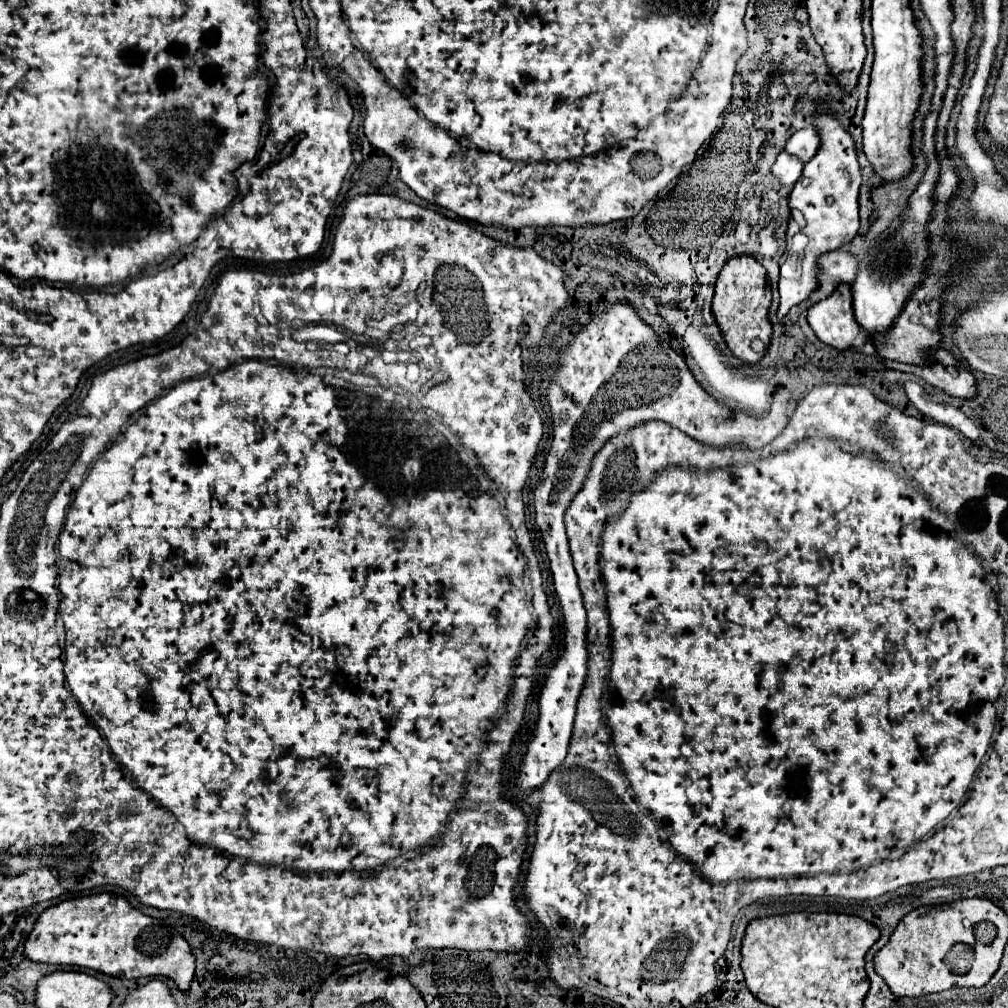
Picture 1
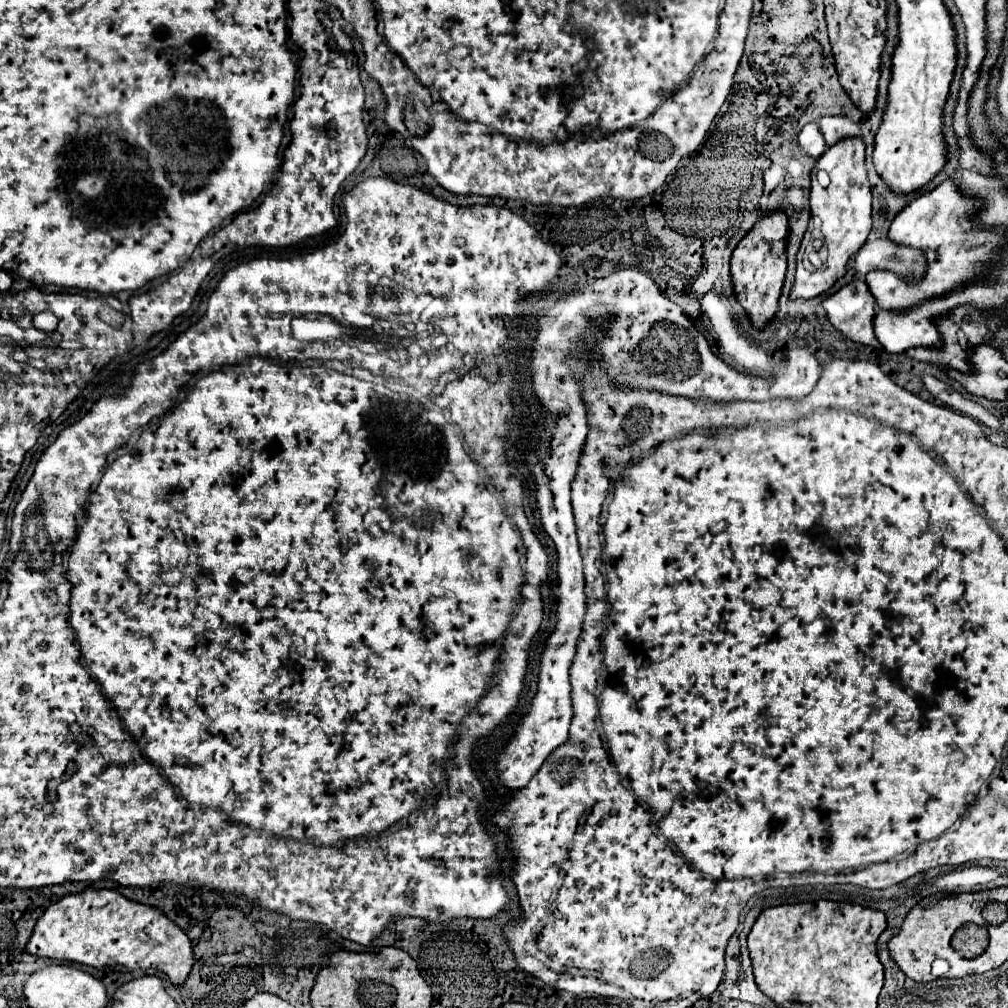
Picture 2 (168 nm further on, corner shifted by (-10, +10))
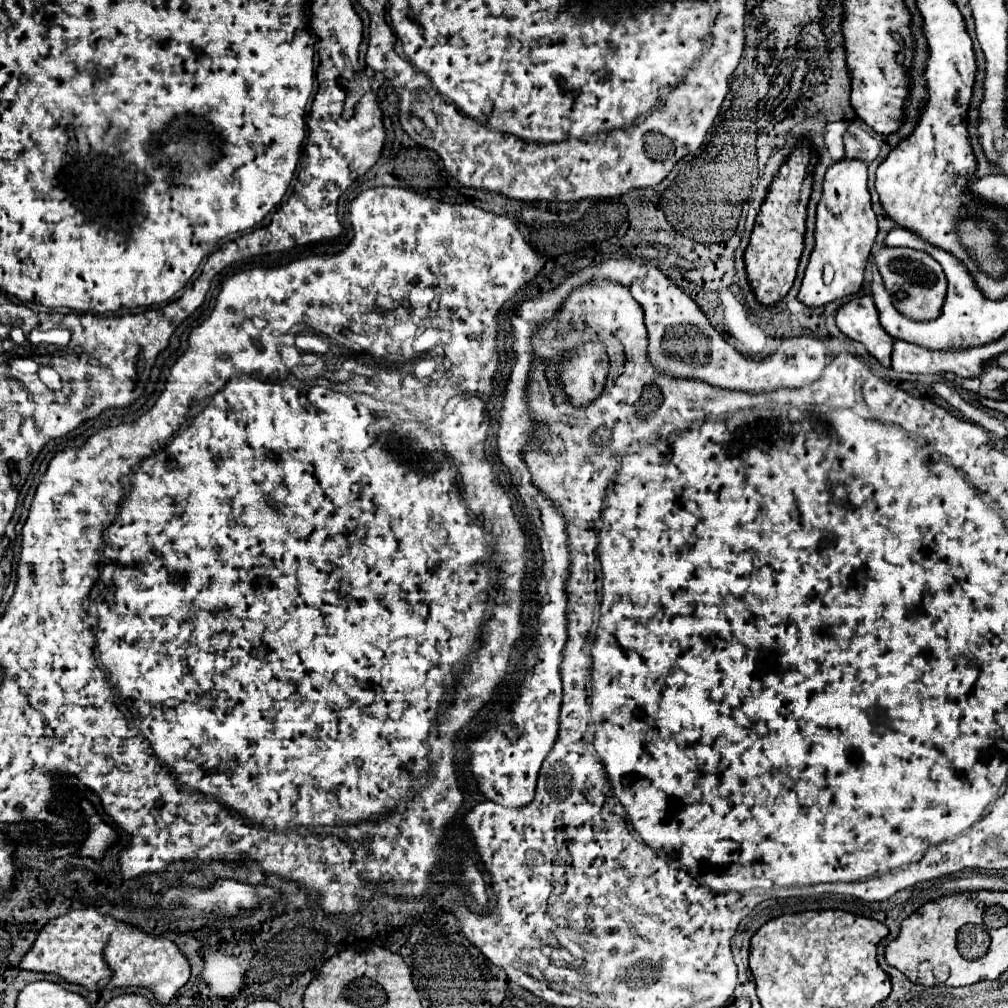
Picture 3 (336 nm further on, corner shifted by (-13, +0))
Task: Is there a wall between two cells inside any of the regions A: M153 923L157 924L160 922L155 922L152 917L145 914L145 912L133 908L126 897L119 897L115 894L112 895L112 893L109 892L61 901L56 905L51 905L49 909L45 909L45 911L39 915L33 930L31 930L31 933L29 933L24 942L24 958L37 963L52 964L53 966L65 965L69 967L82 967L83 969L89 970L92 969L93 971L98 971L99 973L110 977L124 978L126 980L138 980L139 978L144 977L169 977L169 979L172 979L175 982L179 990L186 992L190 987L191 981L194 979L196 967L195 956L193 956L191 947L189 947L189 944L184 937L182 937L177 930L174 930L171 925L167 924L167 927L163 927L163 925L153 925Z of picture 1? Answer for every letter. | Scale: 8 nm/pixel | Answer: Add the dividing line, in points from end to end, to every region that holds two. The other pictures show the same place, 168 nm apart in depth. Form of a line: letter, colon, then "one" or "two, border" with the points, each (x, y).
A: one

